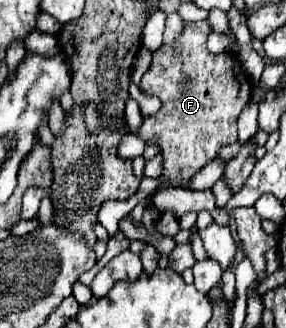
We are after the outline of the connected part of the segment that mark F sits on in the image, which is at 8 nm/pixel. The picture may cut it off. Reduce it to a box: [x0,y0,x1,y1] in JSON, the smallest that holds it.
[136,21,252,189]

